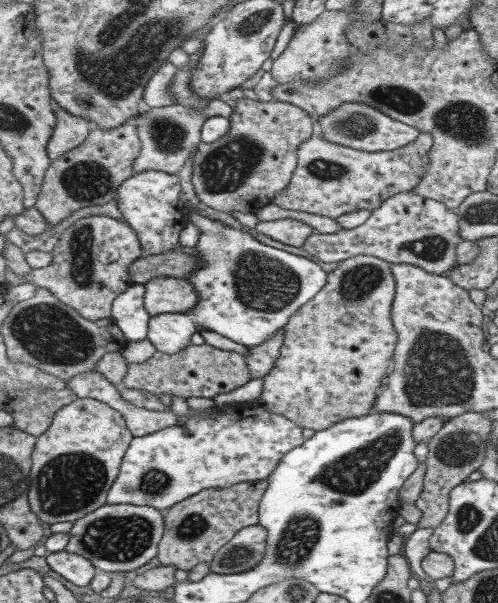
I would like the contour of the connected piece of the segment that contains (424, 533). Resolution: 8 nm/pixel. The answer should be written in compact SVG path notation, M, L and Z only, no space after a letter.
M433 527L419 528L416 529L403 540L401 546L401 555L406 558L412 576L420 577L429 581L429 586L435 587L433 580L423 572L420 562L421 559L430 552L428 549L428 538L431 536Z

